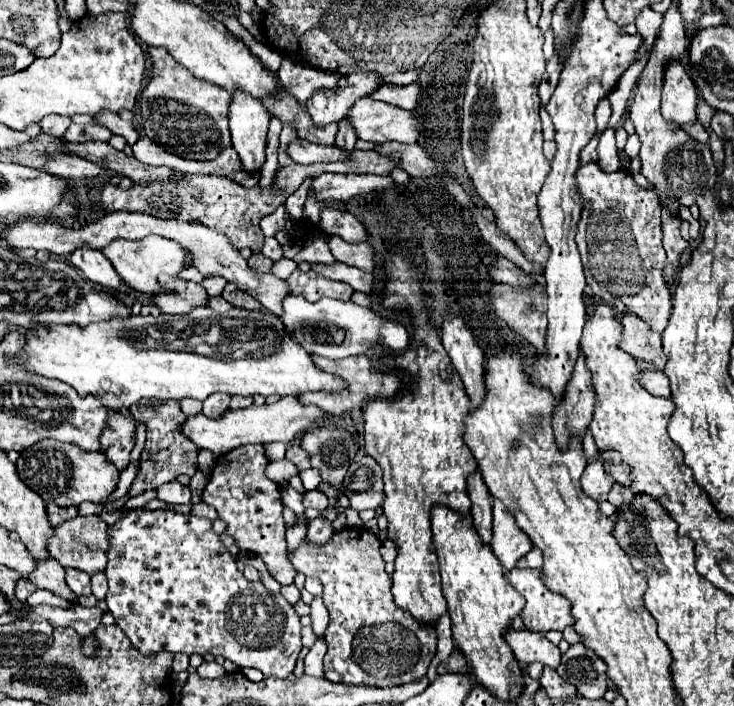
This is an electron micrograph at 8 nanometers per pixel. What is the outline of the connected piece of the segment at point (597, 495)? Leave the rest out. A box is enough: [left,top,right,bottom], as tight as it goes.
[582,460,614,502]

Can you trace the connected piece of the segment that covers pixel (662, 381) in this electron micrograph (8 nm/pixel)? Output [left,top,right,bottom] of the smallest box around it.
[638,370,670,398]

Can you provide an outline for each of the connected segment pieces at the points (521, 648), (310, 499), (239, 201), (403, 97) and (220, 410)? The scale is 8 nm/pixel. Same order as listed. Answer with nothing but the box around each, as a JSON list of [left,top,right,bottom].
[[504,630,562,668],[302,490,328,512],[100,150,394,252],[368,84,422,110],[202,394,230,418]]

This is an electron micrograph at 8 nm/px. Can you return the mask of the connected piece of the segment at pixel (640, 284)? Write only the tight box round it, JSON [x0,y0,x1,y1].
[576,162,672,332]

